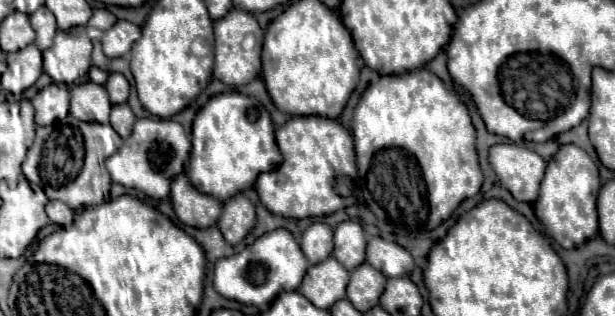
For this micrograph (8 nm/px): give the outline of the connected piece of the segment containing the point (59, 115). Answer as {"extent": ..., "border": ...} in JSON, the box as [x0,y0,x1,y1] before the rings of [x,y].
{"extent":[31,84,69,126],"border":[[[57,84],[43,88],[31,102],[35,106],[37,126],[51,126],[65,120],[69,114],[69,92],[65,88],[59,88]]]}

